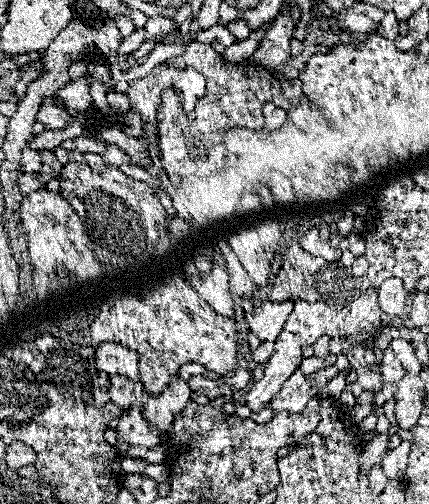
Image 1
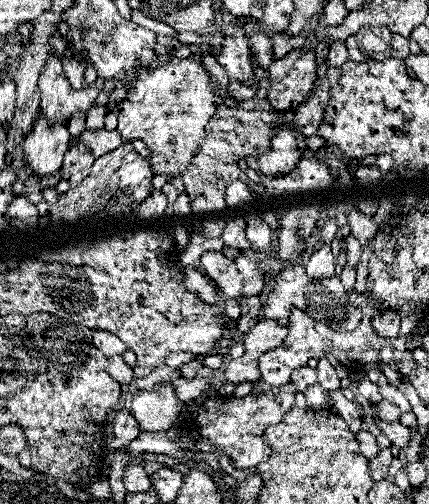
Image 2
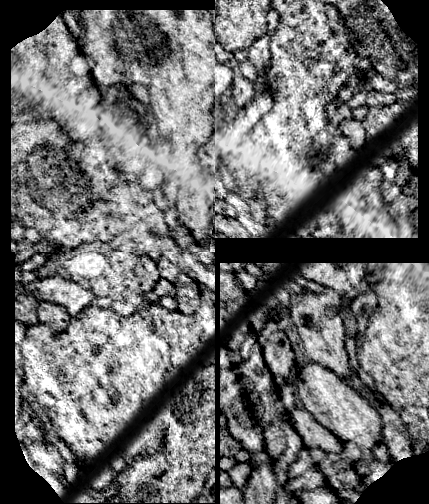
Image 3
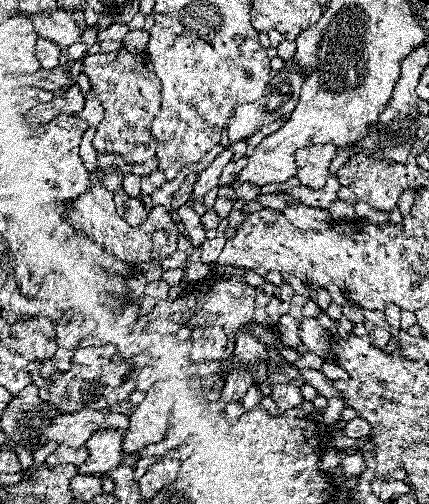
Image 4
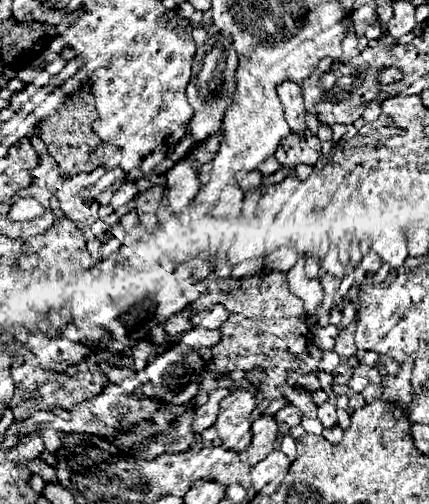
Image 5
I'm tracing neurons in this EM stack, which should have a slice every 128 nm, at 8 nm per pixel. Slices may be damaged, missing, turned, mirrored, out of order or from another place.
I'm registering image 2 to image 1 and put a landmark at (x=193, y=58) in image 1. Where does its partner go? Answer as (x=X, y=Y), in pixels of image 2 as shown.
(x=207, y=80)

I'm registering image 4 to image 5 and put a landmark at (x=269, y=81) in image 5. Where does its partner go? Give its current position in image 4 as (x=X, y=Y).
(x=311, y=131)

